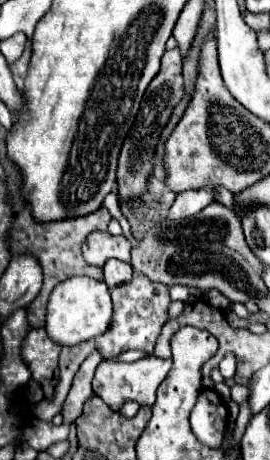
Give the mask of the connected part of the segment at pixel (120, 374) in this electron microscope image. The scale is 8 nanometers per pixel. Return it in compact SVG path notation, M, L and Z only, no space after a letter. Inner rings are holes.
M146 356L146 358L140 358L140 360L130 362L130 364L114 362L114 360L102 360L98 364L98 368L96 368L92 386L94 386L94 392L112 410L118 410L124 400L134 400L134 402L138 402L142 406L152 406L154 400L156 400L156 388L166 378L170 368L172 368L172 360L160 360L156 356Z

